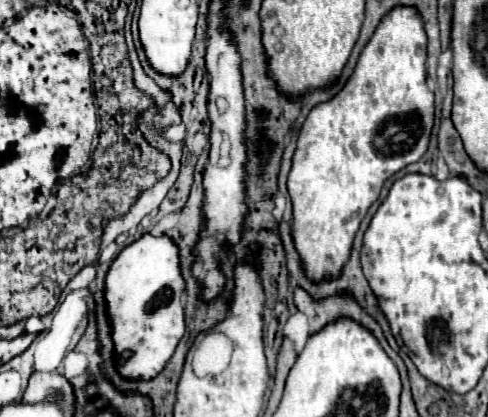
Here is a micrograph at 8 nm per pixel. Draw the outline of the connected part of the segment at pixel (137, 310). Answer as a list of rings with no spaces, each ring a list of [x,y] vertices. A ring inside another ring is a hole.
[[[144,234],[126,246],[112,262],[104,280],[104,302],[114,352],[128,352],[120,366],[122,378],[152,380],[162,372],[184,334],[182,292],[184,280],[180,274],[178,248],[166,236]]]

